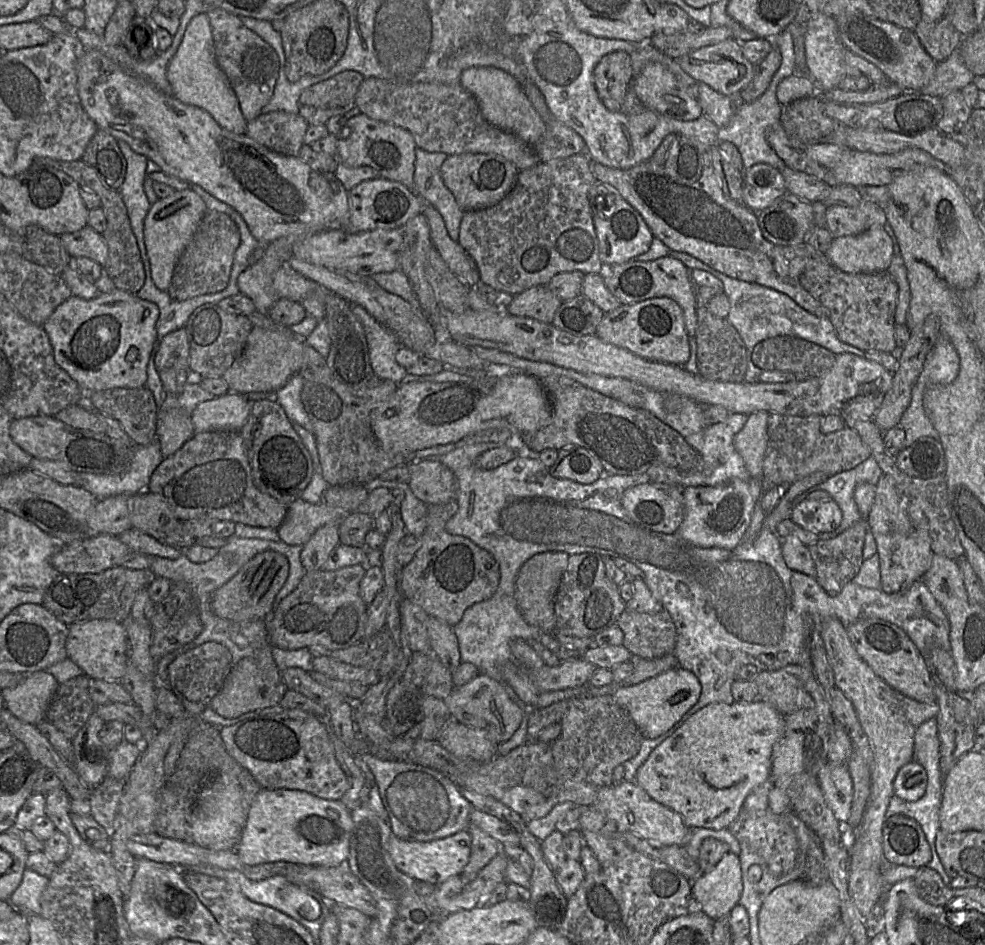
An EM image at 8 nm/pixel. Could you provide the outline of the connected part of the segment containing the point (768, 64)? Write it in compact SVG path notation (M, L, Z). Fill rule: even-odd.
M773 43L773 48L768 55L755 65L755 74L751 82L739 93L742 103L755 101L767 90L781 65L781 59L781 53Z

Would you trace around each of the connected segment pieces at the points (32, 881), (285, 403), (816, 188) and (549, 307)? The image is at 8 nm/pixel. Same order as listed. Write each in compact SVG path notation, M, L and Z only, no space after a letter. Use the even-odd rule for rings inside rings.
M25 868L19 886L8 900L20 913L40 915L40 897L47 884L47 877Z
M297 373L294 374L280 389L275 393L277 402L284 408L288 418L292 422L297 422L313 434L311 421L304 409L301 400L301 391L304 379Z
M785 167L781 170L787 193L810 203L823 202L831 186L806 173Z
M538 285L514 295L507 311L514 316L550 324L562 302L546 285Z

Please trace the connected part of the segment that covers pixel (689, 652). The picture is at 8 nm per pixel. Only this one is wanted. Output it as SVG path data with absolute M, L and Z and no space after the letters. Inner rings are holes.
M470 444L440 456L440 461L452 470L458 482L458 509L445 523L444 529L449 534L466 537L488 551L497 561L500 570L500 581L494 595L469 607L460 622L453 627L458 640L461 662L472 663L479 673L505 682L502 677L502 666L514 660L510 649L511 641L540 640L544 632L524 620L515 600L517 574L521 566L532 556L549 551L565 552L569 555L588 552L623 558L635 564L642 570L643 580L653 597L670 614L677 634L673 654L677 658L678 667L692 672L698 678L701 694L696 704L675 725L657 738L645 738L639 752L623 763L626 781L635 781L638 769L650 753L691 715L711 703L735 702L731 687L742 665L752 664L759 671L776 671L791 664L811 667L809 651L812 634L811 617L815 619L815 627L819 627L822 620L831 617L839 619L845 626L866 618L880 618L891 622L906 632L928 661L932 659L933 648L951 649L948 616L922 578L899 593L887 593L881 588L868 588L850 581L839 594L830 595L815 577L792 570L786 565L781 550L782 538L769 528L763 526L753 541L742 540L733 549L695 546L677 534L665 534L641 526L628 516L622 506L623 494L630 487L650 483L651 480L646 473L604 474L591 484L580 484L570 479L553 477L538 457L527 456L517 456L493 469L478 469L474 465L476 457L497 446L501 445ZM719 649L730 652L728 662L718 659L716 652Z

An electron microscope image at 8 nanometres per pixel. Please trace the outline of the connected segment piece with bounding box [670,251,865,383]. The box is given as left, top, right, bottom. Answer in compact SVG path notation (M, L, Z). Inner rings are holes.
M670 251L670 255L680 260L689 270L701 269L711 273L718 278L723 284L723 290L730 302L730 310L726 319L738 331L745 347L747 356L747 369L744 381L747 383L756 383L760 381L762 369L757 367L752 360L752 351L756 344L768 338L791 335L814 342L826 349L832 351L836 355L841 353L852 353L865 357L865 351L840 340L835 333L833 324L827 316L814 315L802 307L786 294L776 291L772 288L754 283L746 282L736 278L732 278L721 273L701 260L684 252ZM751 298L760 298L759 303L754 303Z

